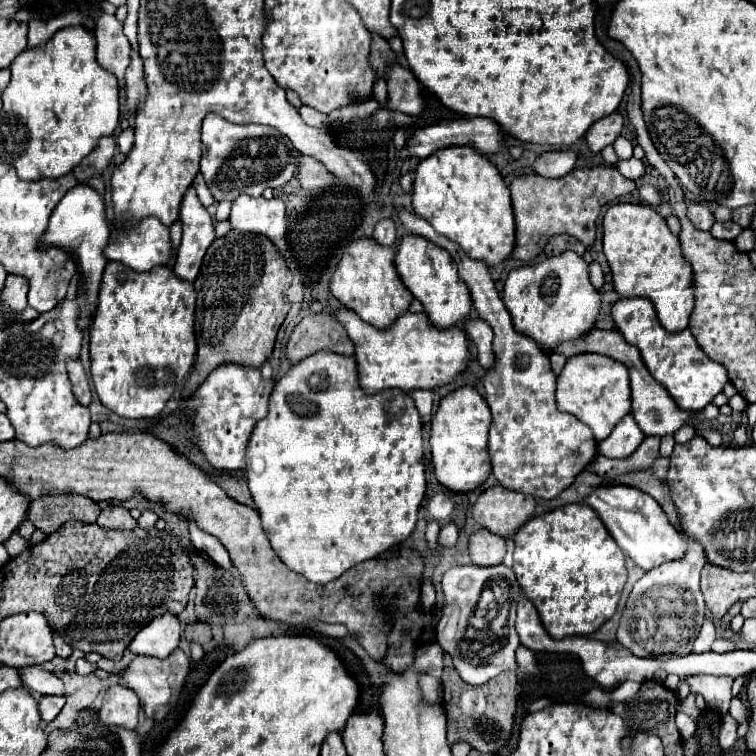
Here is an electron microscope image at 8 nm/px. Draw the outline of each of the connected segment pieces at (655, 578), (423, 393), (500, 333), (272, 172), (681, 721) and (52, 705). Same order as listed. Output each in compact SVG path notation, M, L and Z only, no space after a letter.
M687 540L689 554L685 560L665 562L649 570L629 594L621 624L617 630L617 642L631 650L629 644L635 642L637 656L641 658L671 658L685 656L691 652L693 642L701 630L705 618L705 602L699 590L699 574L705 566L705 556L701 546L693 540Z
M417 390L417 392L409 392L409 394L415 400L415 406L421 412L421 416L429 416L431 410L433 410L433 404L435 404L433 392L429 392L429 390Z
M399 210L399 218L403 226L437 246L445 248L459 266L459 276L467 282L477 314L489 322L495 332L493 352L495 364L487 370L483 380L485 398L493 414L493 424L489 430L489 454L493 462L493 474L501 482L501 486L539 496L543 500L555 498L569 484L573 484L575 476L581 474L597 456L597 438L589 430L589 426L581 424L575 416L569 416L557 408L555 402L555 382L557 376L551 370L549 354L535 344L531 338L515 332L511 324L511 316L491 280L489 268L483 262L471 260L465 252L453 244L449 238L439 236L433 226L407 210Z
M213 112L203 120L201 140L201 174L217 202L235 200L241 194L261 196L267 186L285 186L295 176L297 160L301 156L277 128L261 124L233 124Z
M677 712L677 728L679 728L683 738L689 738L695 732L695 722L693 722L691 716L687 716L683 712Z
M43 696L39 700L39 712L43 722L51 722L65 706L65 696Z

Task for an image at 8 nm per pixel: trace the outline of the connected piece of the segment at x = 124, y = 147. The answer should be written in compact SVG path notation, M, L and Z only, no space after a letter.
M127 128L117 136L117 146L119 146L121 154L127 154L131 150L131 146L133 146L133 128Z

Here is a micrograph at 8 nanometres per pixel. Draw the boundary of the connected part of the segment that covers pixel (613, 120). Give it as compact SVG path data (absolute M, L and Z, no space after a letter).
M613 112L607 118L595 122L585 134L589 150L601 152L605 146L613 144L615 138L621 134L621 128L623 128L623 116L619 112Z

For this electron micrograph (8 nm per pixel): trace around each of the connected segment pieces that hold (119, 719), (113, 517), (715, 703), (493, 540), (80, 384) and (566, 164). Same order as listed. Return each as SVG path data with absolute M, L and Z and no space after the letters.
M111 686L103 696L103 706L99 710L99 718L105 726L117 726L135 730L139 714L137 694L125 686Z
M109 506L109 508L101 510L101 514L97 518L97 524L101 524L103 528L117 528L117 530L137 528L137 520L123 506Z
M697 674L691 678L685 678L691 686L691 692L701 694L709 708L727 714L729 702L731 702L731 684L733 678L729 676L713 676L713 674Z
M477 530L469 540L469 554L475 566L497 566L505 558L505 538L489 530Z
M79 362L71 364L69 366L69 380L73 384L73 394L75 398L83 404L83 406L89 406L91 402L91 390L89 390L89 382L87 382L87 376L85 376L85 370Z
M555 150L555 152L543 152L535 164L533 164L533 170L535 174L539 176L545 176L545 178L561 178L565 174L569 174L575 166L575 152L571 150Z

